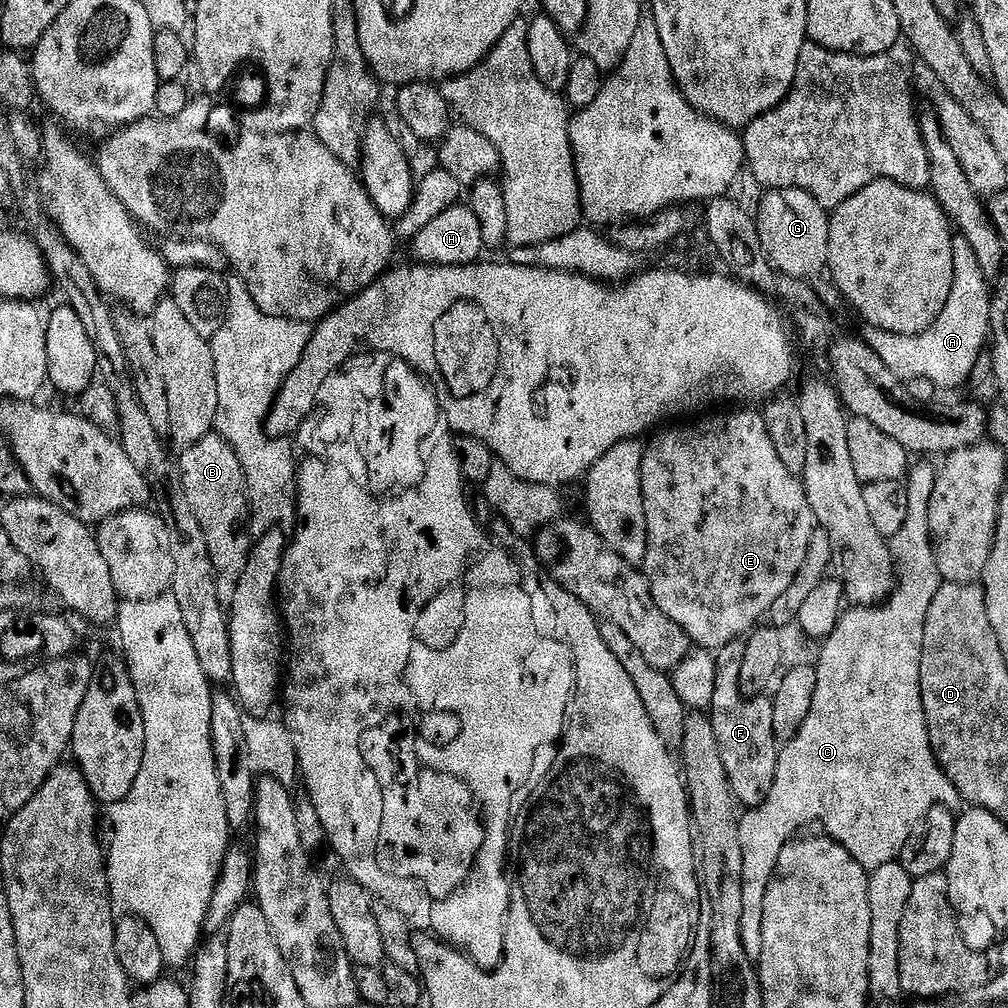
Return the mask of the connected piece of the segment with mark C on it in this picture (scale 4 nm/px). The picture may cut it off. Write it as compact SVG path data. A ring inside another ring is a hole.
M928 464L911 465L906 477L906 520L898 529L898 534L890 537L890 547L892 549L892 561L896 567L896 586L892 589L891 596L882 604L875 606L852 606L841 615L840 621L834 626L830 635L825 636L820 648L820 661L815 661L817 670L817 686L814 689L813 702L810 705L810 714L807 715L801 729L794 735L794 738L785 743L780 750L778 758L778 770L774 774L774 786L770 794L766 794L766 802L762 802L757 808L751 809L746 816L746 903L742 910L742 938L745 946L748 947L748 955L759 957L762 950L762 938L760 937L760 919L762 918L762 906L766 898L768 884L772 880L772 872L778 866L778 854L782 854L785 844L797 835L799 828L804 828L807 824L820 823L825 833L831 836L850 854L856 861L866 869L874 869L878 866L899 861L900 851L908 844L908 839L921 827L922 821L934 805L941 804L953 810L960 810L965 807L964 800L958 794L954 782L946 778L946 774L938 766L938 762L932 753L930 746L930 734L926 726L926 714L922 710L922 694L920 693L920 667L922 666L922 646L924 645L924 635L926 634L926 614L930 610L930 602L934 602L941 595L940 571L938 562L934 558L932 549L932 539L930 538L930 494L936 481L937 469L931 468Z

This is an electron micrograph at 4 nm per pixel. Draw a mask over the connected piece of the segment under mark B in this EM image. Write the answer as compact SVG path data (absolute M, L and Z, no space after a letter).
M219 434L203 436L179 454L182 490L186 490L186 502L190 502L190 507L198 514L198 522L202 522L202 534L206 534L210 562L214 562L216 571L218 602L228 610L234 602L234 590L238 590L240 575L246 570L248 553L254 543L250 535L250 505L242 462L238 462L238 454L230 442Z

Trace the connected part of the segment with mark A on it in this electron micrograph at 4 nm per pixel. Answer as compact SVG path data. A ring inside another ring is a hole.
M958 234L953 237L951 250L954 253L954 282L951 284L950 296L946 298L942 314L938 314L938 318L925 332L916 336L899 336L868 326L862 333L864 343L874 350L874 354L878 354L878 358L882 358L882 362L901 381L907 382L915 376L930 378L940 390L956 388L959 384L967 385L970 370L974 370L990 340L991 293L988 278L978 266L977 255L964 236Z

